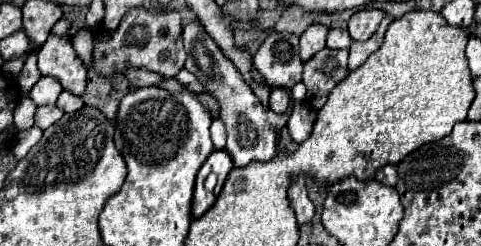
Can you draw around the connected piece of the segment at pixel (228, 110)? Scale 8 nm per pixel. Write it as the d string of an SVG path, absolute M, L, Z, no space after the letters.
M191 19L183 27L183 43L187 51L187 63L185 69L191 71L209 91L215 99L219 99L221 105L221 121L227 127L227 153L231 155L235 167L247 167L251 161L267 161L275 157L275 129L283 127L291 113L277 115L273 111L265 111L265 107L259 103L259 99L253 95L251 87L243 83L241 73L235 69L235 65L221 53L221 49L215 45L211 35L201 27L197 19Z

